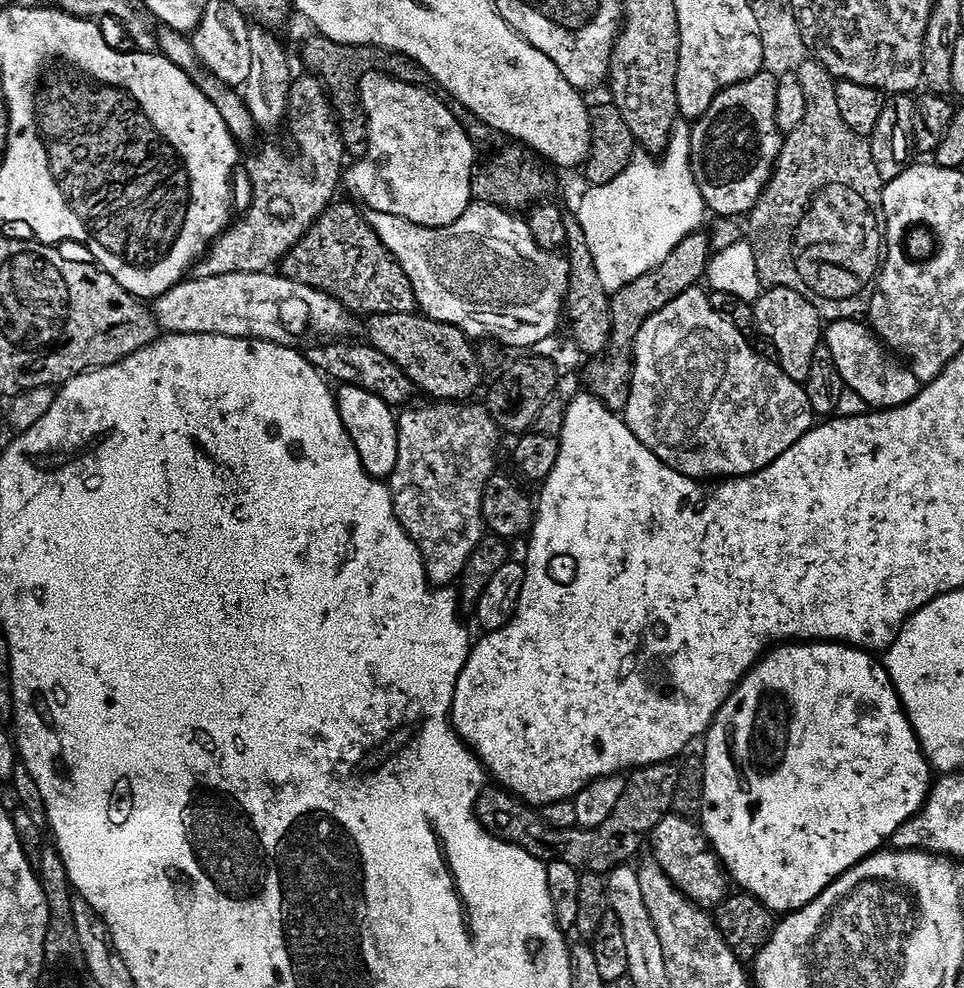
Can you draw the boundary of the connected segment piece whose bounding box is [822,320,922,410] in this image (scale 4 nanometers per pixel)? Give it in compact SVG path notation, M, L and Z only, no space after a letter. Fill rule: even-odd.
M836 320L827 325L822 336L823 343L834 354L834 366L842 374L845 388L854 390L858 398L868 403L869 409L887 410L901 408L909 404L920 393L921 383L914 378L907 364L901 362L885 345L867 323L859 324L856 320Z

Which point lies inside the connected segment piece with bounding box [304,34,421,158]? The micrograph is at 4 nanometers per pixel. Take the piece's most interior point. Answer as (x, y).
(340, 66)

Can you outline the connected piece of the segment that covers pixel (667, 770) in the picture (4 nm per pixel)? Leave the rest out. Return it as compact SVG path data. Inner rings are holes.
M669 762L635 769L627 777L628 785L618 806L614 806L614 814L610 814L600 828L551 828L533 805L524 803L520 797L499 786L485 786L478 794L476 816L485 832L508 844L517 844L539 860L564 860L580 874L607 874L625 867L632 859L635 861L636 851L643 844L645 847L646 837L656 829L664 816L673 811L675 804L672 803L680 788L680 772L676 766Z

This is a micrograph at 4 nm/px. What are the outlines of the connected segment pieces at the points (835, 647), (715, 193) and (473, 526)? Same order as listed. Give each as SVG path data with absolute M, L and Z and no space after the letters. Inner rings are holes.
M786 642L786 650L773 647L744 675L744 680L720 707L716 720L706 733L704 744L704 809L699 819L704 833L728 872L731 883L747 895L756 896L774 914L791 914L805 908L822 890L846 874L867 856L881 851L906 821L923 808L932 791L934 769L924 757L916 731L900 705L900 695L888 677L888 670L873 653L844 642Z
M762 70L746 82L722 90L710 102L710 110L692 124L696 184L709 213L717 212L720 218L744 218L762 198L786 139L776 117L779 85L775 75Z
M424 402L421 408L408 406L399 413L398 423L398 466L394 466L390 477L390 487L392 490L392 504L396 508L396 519L400 521L402 527L407 530L413 542L420 547L420 553L426 566L428 580L433 586L452 586L464 575L466 562L472 556L472 552L480 545L480 541L486 535L486 525L484 522L484 502L488 485L492 483L496 472L496 444L492 441L492 431L497 431L498 425L492 413L488 411L483 403L476 402Z

